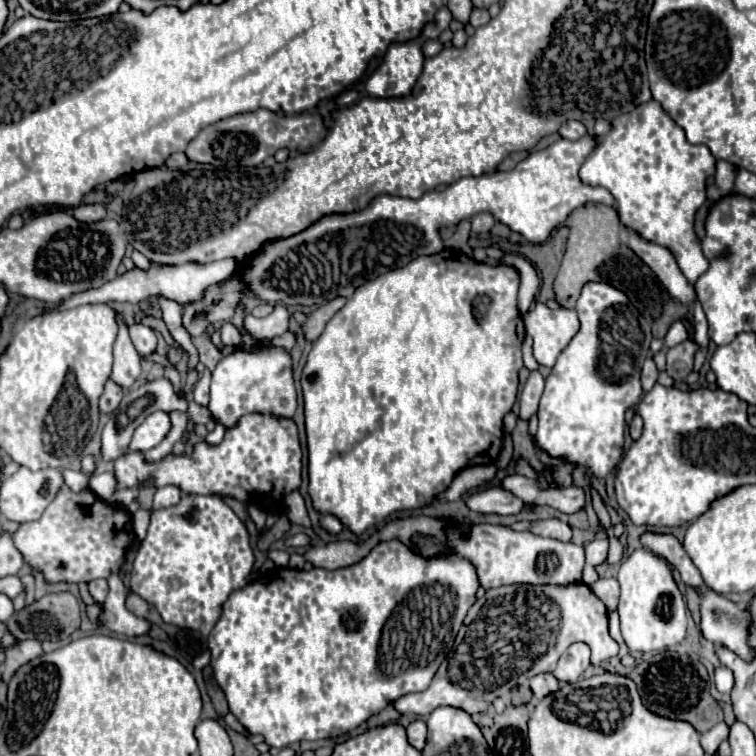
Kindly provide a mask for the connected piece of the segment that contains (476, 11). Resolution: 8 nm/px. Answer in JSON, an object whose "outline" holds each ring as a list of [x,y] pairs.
{"outline":[[[474,8],[470,16],[469,24],[474,28],[478,28],[487,24],[489,21],[490,15],[486,9]]]}

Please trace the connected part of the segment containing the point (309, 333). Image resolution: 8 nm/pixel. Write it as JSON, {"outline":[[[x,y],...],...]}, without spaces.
{"outline":[[[336,297],[334,301],[328,301],[326,305],[320,305],[316,309],[312,309],[302,325],[302,333],[306,341],[316,341],[324,329],[324,325],[328,323],[328,319],[346,303],[344,297]]]}

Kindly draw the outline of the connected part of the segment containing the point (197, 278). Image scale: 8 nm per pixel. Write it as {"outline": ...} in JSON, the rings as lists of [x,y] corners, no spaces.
{"outline":[[[224,259],[224,261],[216,261],[216,263],[208,263],[208,265],[196,265],[196,263],[186,263],[182,267],[166,267],[166,265],[152,265],[148,273],[134,269],[124,273],[122,277],[116,277],[114,281],[106,283],[100,289],[88,289],[84,293],[78,293],[66,301],[62,301],[60,309],[72,309],[78,305],[86,305],[86,303],[106,303],[106,301],[130,301],[130,303],[140,303],[150,295],[164,295],[168,299],[174,299],[178,305],[184,305],[188,301],[196,301],[202,297],[204,289],[212,283],[224,281],[226,277],[230,277],[234,271],[238,269],[234,259]]]}

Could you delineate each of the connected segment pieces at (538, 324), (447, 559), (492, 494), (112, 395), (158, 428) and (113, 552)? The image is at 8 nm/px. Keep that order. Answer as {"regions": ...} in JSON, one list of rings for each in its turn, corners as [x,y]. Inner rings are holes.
{"regions":[[[[536,303],[524,315],[524,325],[534,341],[534,357],[544,367],[554,367],[560,351],[580,329],[576,311],[562,307],[550,309],[542,303]]],[[[390,539],[378,543],[364,559],[336,571],[300,571],[274,569],[268,577],[234,591],[208,637],[212,651],[212,669],[222,687],[230,711],[256,735],[262,735],[270,747],[282,749],[296,741],[316,741],[340,737],[364,723],[370,715],[382,711],[394,699],[424,691],[458,629],[476,601],[478,573],[466,557],[458,553],[422,557],[402,541]],[[422,589],[422,613],[394,613],[412,593],[416,601]]],[[[482,487],[468,495],[466,505],[476,513],[498,513],[498,515],[514,515],[524,509],[524,503],[512,493],[500,487]]],[[[108,379],[104,385],[104,393],[100,397],[100,411],[114,411],[120,405],[122,397],[124,397],[122,387],[112,379]]],[[[162,411],[152,413],[134,431],[134,437],[130,441],[130,449],[132,451],[148,451],[148,449],[152,449],[154,445],[158,445],[166,437],[168,429],[170,429],[168,413],[162,413]]],[[[64,485],[38,521],[22,523],[20,529],[12,533],[18,551],[24,555],[24,561],[32,567],[38,567],[50,583],[90,583],[94,579],[108,577],[110,571],[118,571],[124,561],[126,547],[134,539],[130,515],[124,509],[112,507],[108,503],[102,503],[100,507],[94,503],[82,505],[82,499],[94,501],[94,493],[72,493]]]]}

